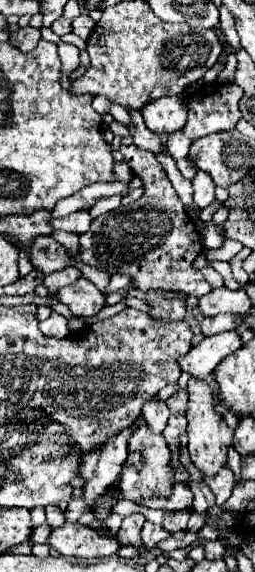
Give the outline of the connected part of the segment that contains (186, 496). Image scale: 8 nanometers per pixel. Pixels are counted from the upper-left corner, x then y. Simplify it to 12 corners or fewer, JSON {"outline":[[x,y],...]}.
{"outline":[[175,484],[171,498],[149,502],[149,508],[185,510],[193,506],[193,492]]}

